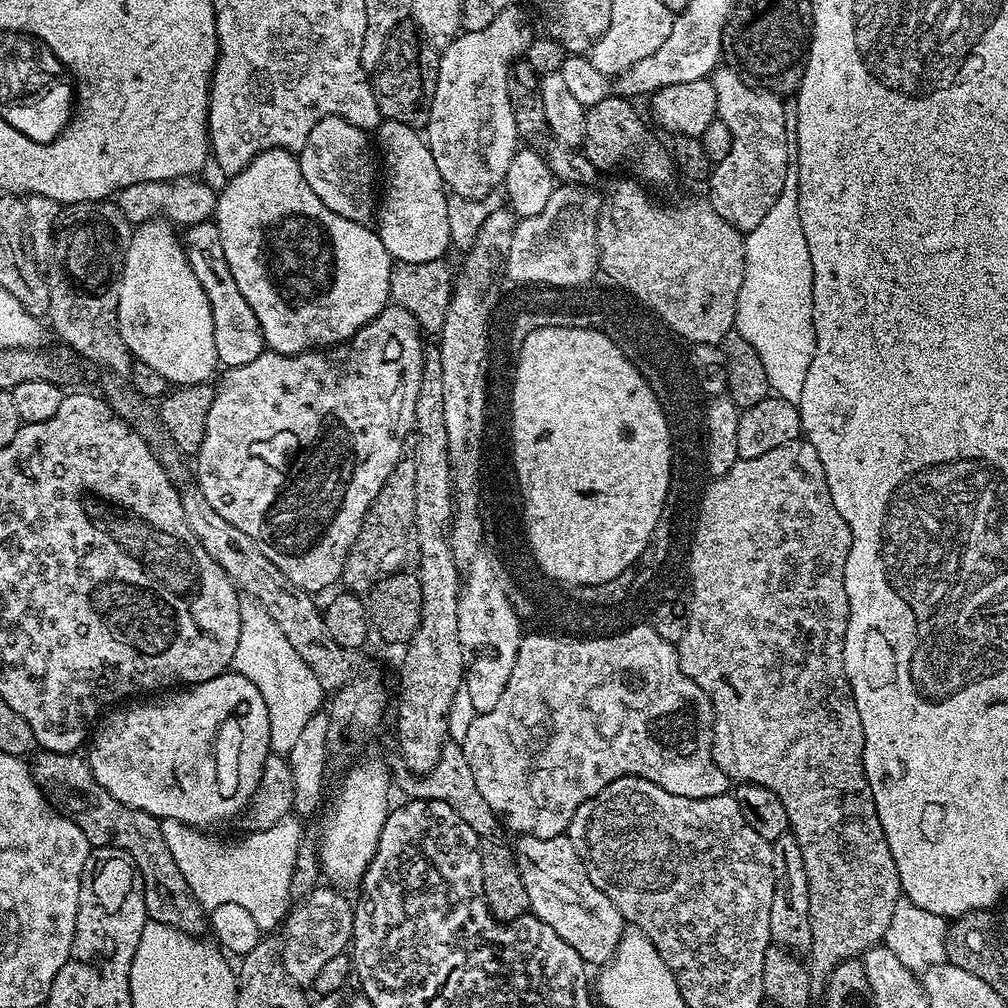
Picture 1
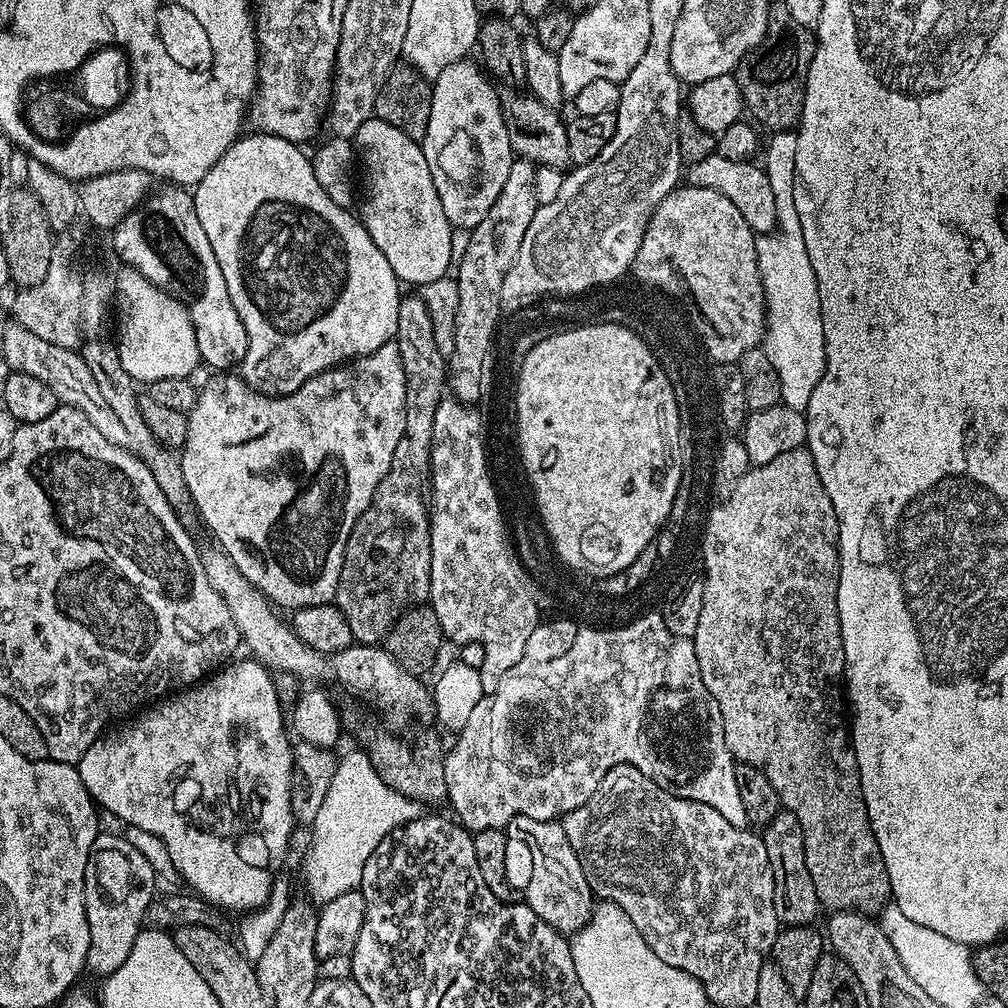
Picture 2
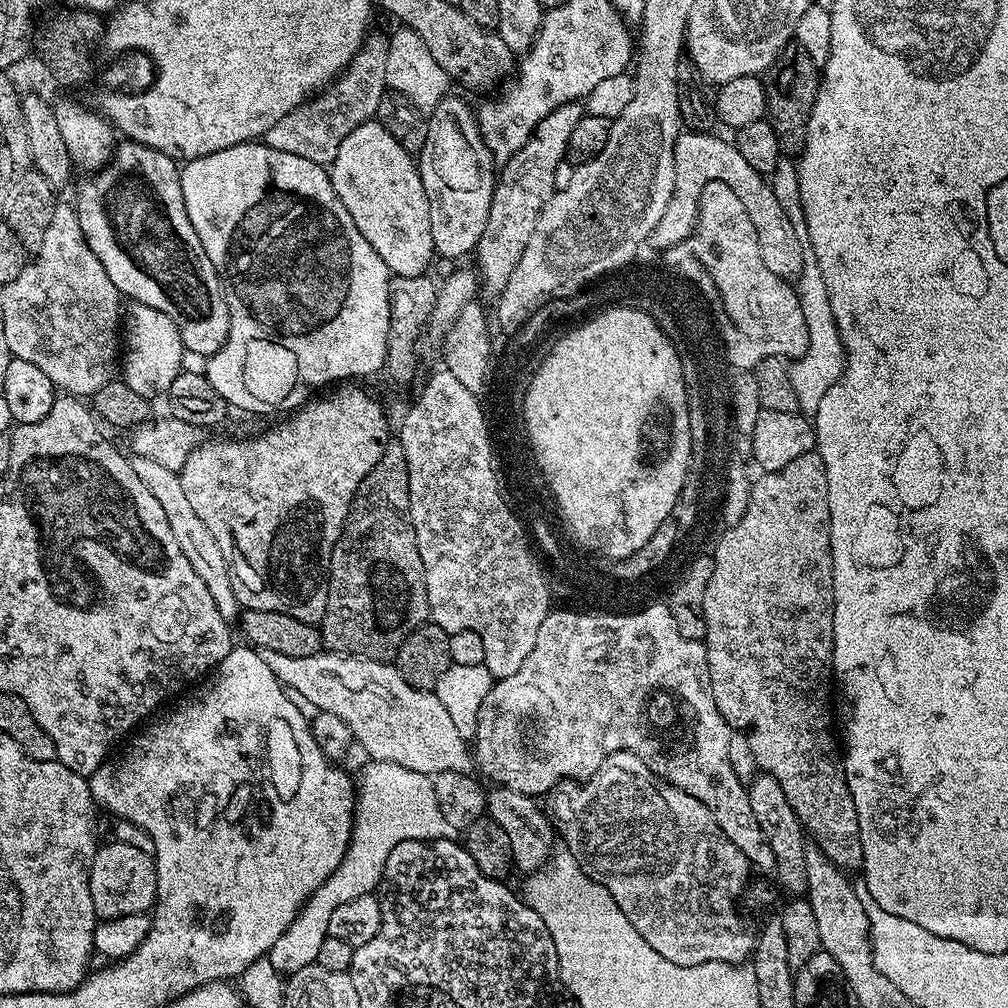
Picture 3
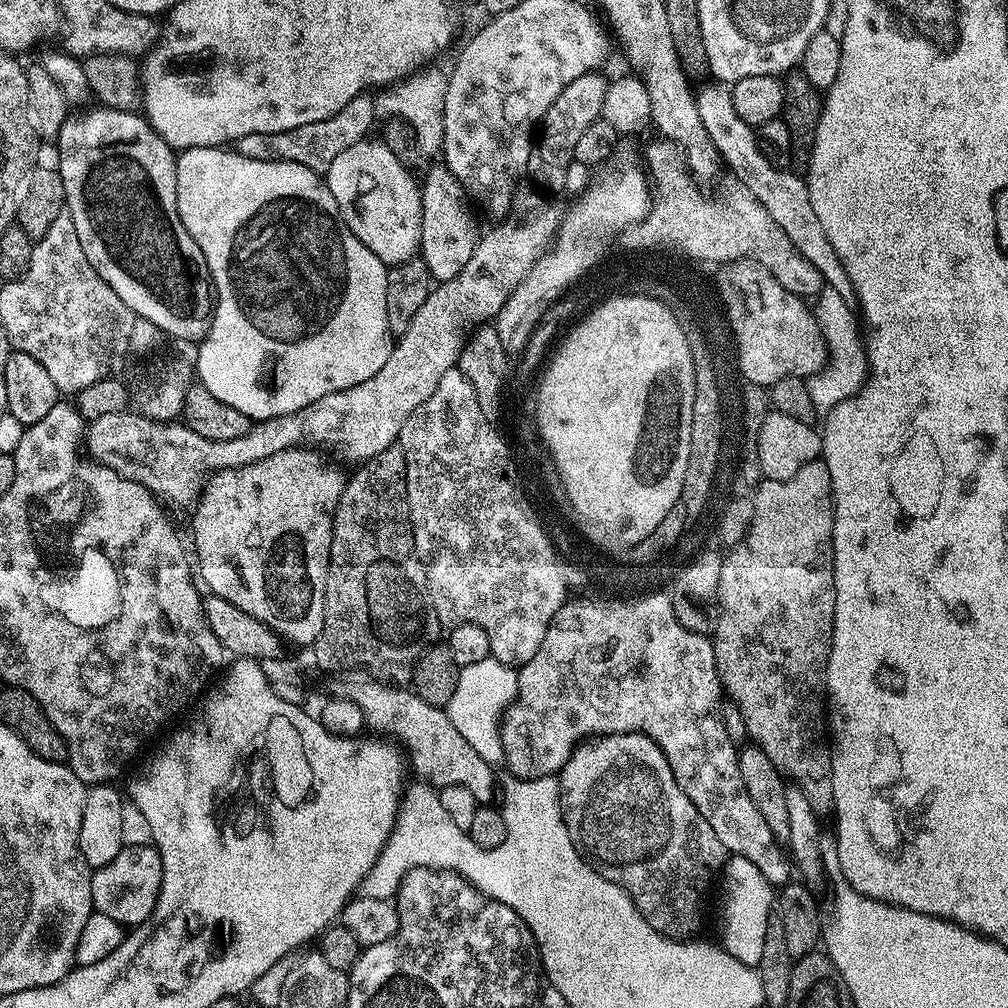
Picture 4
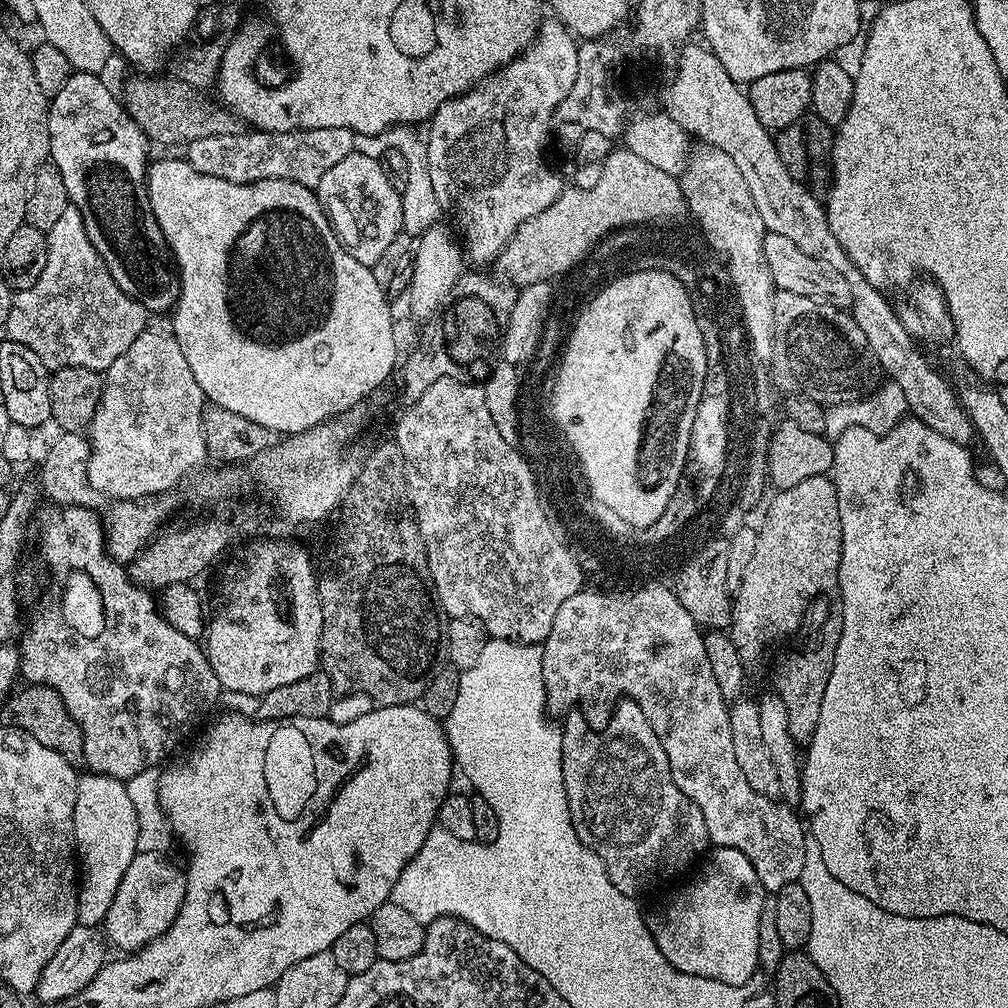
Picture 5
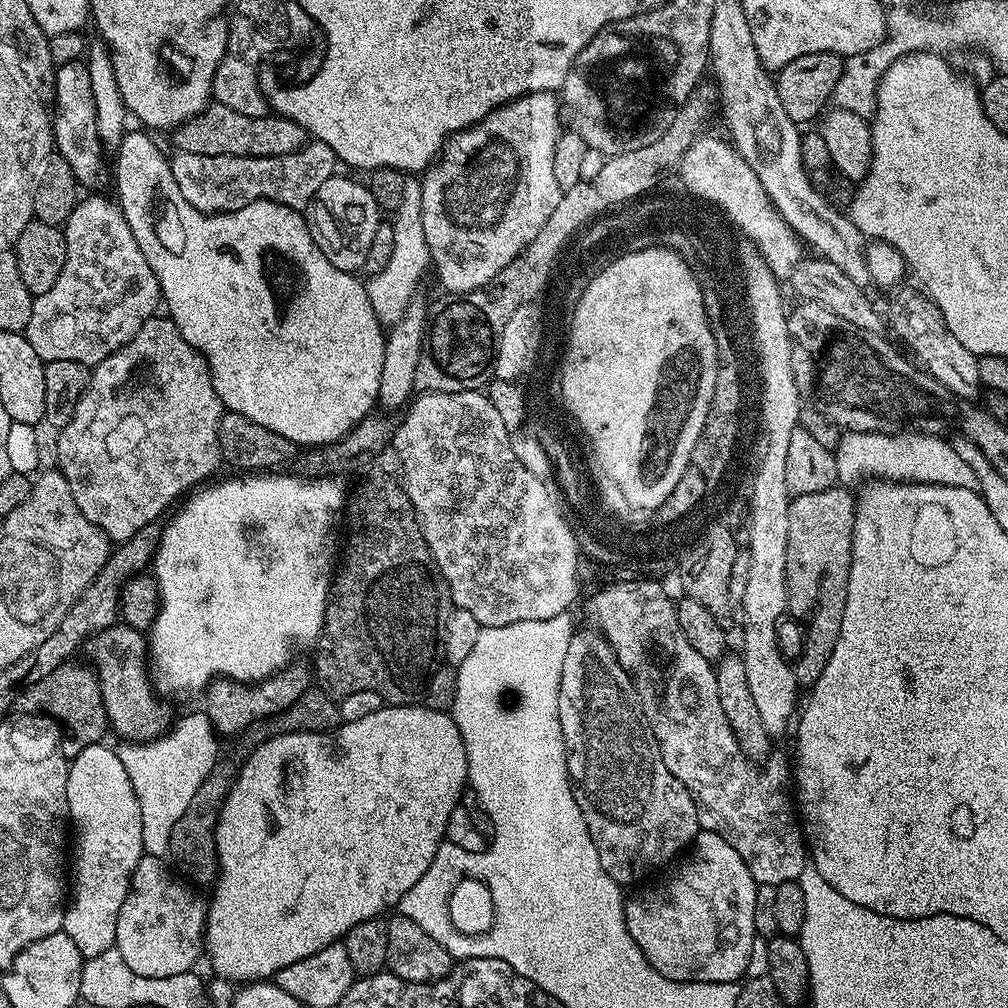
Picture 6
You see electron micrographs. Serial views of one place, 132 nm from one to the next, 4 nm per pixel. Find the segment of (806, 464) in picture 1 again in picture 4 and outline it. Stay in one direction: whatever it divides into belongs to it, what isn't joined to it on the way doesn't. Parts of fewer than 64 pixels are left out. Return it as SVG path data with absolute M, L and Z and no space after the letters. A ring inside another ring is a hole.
M823 459L811 460L794 478L785 480L760 481L754 502L754 514L751 517L755 528L748 544L736 551L723 572L723 593L720 596L720 613L716 619L716 631L710 639L714 646L714 662L720 675L720 682L727 699L732 700L742 710L742 718L746 722L748 740L755 747L760 748L774 762L774 766L781 774L788 777L791 783L800 787L802 794L810 798L810 806L817 814L832 812L832 749L830 736L826 731L826 689L824 675L828 673L828 659L832 649L832 631L834 630L834 602L836 601L836 587L834 586L834 550L832 549L832 535L834 534L834 510L832 509L832 483L830 470Z

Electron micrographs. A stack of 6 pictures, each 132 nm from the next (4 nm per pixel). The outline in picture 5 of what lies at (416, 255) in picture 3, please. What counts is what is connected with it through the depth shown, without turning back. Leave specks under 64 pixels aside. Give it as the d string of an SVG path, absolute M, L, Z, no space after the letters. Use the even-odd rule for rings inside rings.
M352 151L349 156L342 158L342 162L326 170L322 182L316 184L314 191L324 205L324 211L328 213L336 237L347 252L358 258L358 262L369 266L378 262L386 246L390 246L390 242L401 235L404 227L401 189L393 186L391 176L377 157Z

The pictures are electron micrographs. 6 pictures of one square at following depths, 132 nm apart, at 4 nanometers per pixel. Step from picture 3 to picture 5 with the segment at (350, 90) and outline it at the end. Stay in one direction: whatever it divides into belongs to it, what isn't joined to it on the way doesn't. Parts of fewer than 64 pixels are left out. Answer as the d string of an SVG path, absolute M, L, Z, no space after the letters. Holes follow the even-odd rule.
M296 128L292 132L241 130L234 134L212 134L187 145L186 159L194 170L235 184L259 180L289 180L315 189L318 182L356 147L357 133L349 128Z

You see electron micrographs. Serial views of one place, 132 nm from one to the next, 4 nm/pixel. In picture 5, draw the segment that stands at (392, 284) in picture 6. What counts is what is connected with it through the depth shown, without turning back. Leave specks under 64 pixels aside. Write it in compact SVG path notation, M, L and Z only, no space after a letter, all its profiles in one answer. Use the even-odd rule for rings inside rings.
M397 124L379 132L377 136L357 135L355 151L383 158L389 150L399 150L402 158L406 158L406 186L400 193L402 202L403 231L407 235L418 238L427 228L433 228L441 219L442 209L438 197L434 195L434 186L430 186L430 158L428 157L428 141L420 136L415 127L406 124Z

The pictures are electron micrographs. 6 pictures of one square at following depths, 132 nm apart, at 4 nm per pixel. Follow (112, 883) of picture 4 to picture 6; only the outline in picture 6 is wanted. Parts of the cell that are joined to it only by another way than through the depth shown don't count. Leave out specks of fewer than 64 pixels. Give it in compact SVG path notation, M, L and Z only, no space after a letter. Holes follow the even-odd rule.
M145 854L138 862L130 878L130 890L122 902L122 910L116 923L116 942L114 947L121 952L131 970L148 978L167 978L172 974L193 971L196 959L201 959L204 947L204 922L206 919L205 901L200 901L183 879L172 877L173 869L158 856Z

